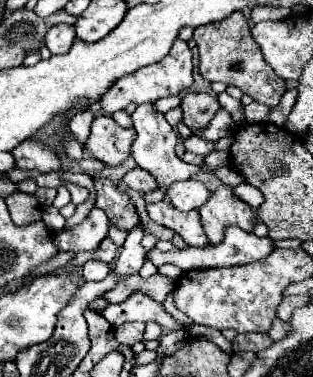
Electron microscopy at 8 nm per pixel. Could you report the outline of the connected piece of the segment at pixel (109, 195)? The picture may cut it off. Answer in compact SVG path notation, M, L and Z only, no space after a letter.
M94 178L94 186L98 192L96 206L106 212L110 224L122 228L122 230L134 230L140 224L136 206L132 204L130 196L122 190L118 190L116 184L108 178Z

